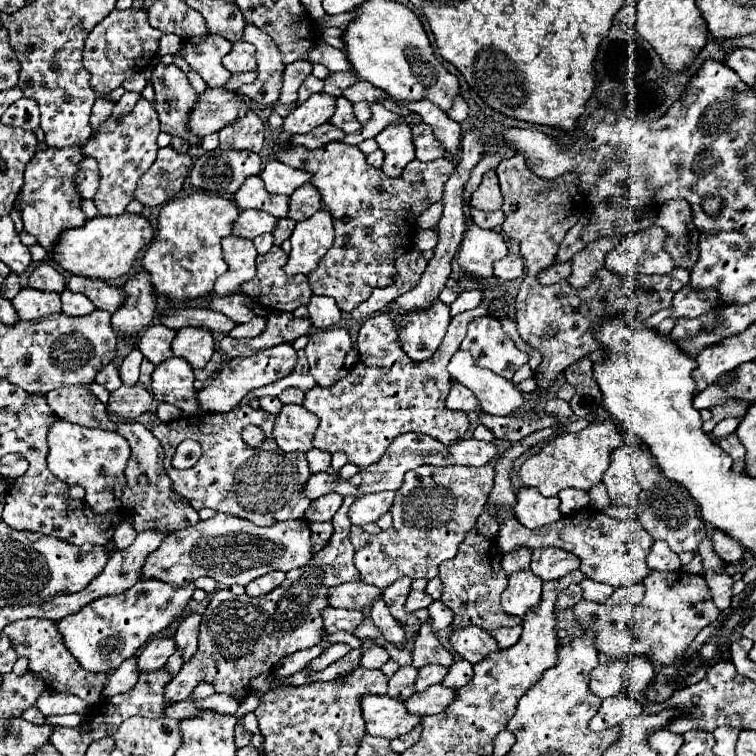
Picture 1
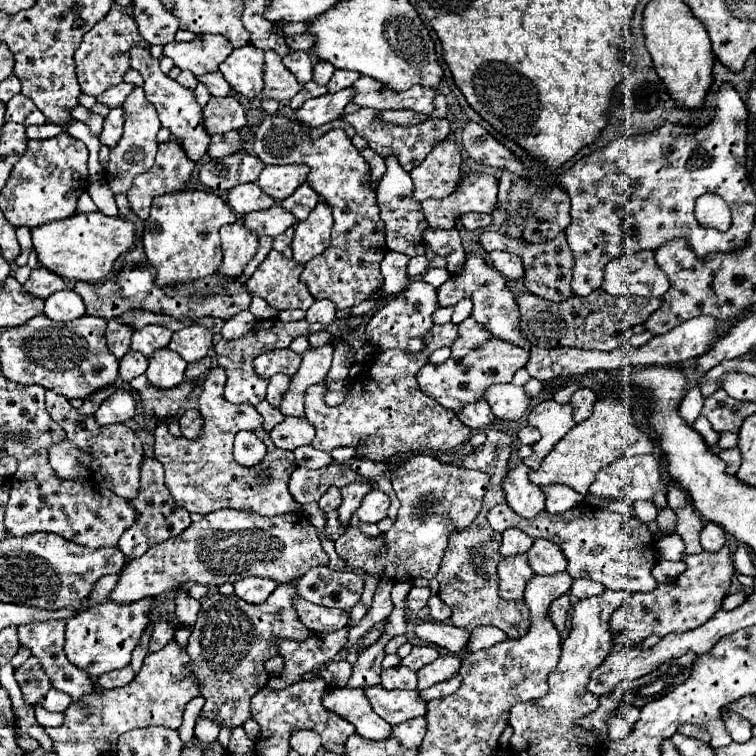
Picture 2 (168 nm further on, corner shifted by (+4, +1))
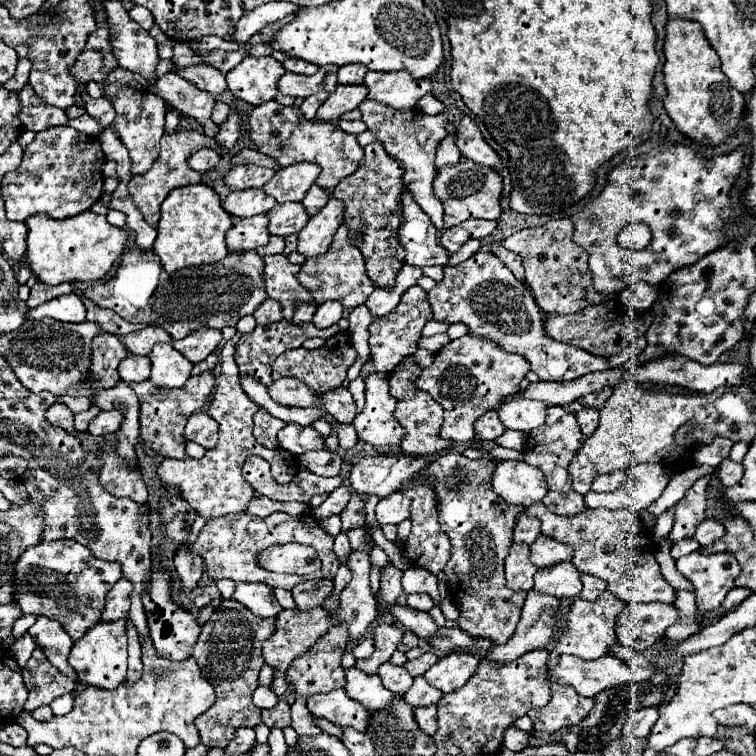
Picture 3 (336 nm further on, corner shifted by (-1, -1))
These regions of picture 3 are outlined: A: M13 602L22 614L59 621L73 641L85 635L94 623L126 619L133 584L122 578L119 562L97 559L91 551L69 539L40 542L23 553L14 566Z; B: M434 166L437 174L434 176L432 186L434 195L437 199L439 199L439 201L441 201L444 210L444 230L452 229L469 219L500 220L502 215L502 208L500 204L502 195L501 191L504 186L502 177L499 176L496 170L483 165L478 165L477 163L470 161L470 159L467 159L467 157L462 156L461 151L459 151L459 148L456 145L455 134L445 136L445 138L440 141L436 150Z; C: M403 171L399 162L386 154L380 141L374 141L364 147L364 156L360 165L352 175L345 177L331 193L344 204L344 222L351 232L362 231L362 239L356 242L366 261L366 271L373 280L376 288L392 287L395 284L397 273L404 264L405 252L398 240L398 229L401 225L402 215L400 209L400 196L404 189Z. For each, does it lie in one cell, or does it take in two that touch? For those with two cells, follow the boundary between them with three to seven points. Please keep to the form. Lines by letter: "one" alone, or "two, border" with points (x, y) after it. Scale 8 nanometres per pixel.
A: two, border (121, 578), (106, 593), (104, 607), (100, 615), (101, 619)
B: two, border (462, 156), (458, 163), (444, 166), (436, 172)
C: one

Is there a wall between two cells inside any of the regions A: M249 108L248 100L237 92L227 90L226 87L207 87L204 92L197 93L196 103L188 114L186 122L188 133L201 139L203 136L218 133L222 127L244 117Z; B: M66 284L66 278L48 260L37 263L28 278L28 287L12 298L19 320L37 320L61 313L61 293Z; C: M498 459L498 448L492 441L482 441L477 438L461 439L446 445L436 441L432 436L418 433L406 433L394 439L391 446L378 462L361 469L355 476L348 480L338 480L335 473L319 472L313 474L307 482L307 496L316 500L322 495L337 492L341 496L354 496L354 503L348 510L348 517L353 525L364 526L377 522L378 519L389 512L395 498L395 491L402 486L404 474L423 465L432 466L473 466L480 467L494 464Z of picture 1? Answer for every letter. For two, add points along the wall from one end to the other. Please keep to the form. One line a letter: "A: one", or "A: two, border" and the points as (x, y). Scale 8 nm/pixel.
A: one
B: two, border (28, 287), (44, 290), (60, 293)
C: two, border (394, 491), (375, 491), (355, 498)

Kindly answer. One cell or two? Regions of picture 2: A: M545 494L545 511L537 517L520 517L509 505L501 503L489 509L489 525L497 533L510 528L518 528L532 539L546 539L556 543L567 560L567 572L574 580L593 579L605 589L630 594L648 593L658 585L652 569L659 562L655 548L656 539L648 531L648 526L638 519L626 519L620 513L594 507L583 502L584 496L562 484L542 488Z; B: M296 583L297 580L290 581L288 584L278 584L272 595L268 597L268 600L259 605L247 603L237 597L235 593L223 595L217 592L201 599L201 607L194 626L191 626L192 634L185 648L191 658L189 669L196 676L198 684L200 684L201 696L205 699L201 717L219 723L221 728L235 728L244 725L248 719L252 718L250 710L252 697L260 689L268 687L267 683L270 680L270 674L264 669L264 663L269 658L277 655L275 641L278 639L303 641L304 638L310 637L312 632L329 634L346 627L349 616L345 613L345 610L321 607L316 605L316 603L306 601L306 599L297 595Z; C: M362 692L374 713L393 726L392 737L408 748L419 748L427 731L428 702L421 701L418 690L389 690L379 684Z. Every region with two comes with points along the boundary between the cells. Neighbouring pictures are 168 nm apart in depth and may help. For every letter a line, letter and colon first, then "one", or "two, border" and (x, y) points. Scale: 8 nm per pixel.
A: two, border (582, 502), (558, 514), (545, 511)
B: two, border (298, 596), (292, 600), (292, 607), (296, 615), (312, 631)
C: two, border (425, 714), (414, 716), (393, 726)

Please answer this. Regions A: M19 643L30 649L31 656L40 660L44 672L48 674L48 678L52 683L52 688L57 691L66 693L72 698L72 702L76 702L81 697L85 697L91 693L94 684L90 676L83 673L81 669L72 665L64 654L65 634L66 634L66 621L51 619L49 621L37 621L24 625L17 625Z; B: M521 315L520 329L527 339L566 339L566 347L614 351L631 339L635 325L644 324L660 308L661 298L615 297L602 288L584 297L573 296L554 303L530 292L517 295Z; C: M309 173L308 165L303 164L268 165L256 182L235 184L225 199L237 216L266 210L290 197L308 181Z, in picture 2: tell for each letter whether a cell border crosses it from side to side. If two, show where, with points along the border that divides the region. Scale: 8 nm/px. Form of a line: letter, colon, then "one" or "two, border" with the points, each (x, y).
A: one
B: one
C: two, border (254, 182), (265, 192), (275, 201)

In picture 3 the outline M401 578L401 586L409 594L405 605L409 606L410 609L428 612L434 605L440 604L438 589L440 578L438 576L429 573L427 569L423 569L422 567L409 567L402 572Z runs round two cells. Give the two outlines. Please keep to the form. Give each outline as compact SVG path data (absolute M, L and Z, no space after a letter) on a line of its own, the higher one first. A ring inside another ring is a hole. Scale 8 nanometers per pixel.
M409 567L402 572L401 583L407 594L427 593L435 605L439 605L438 582L440 578L422 567Z
M415 593L412 595L408 595L406 600L406 606L409 606L410 609L418 610L418 611L426 611L432 609L435 605L433 599L427 595L427 593Z

